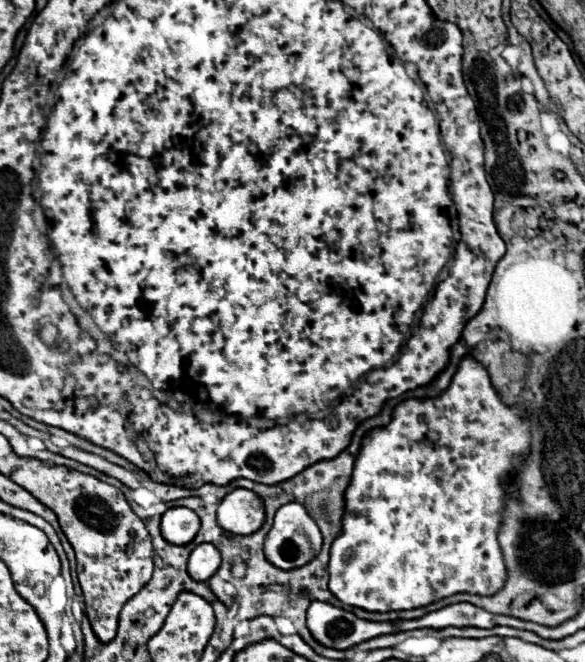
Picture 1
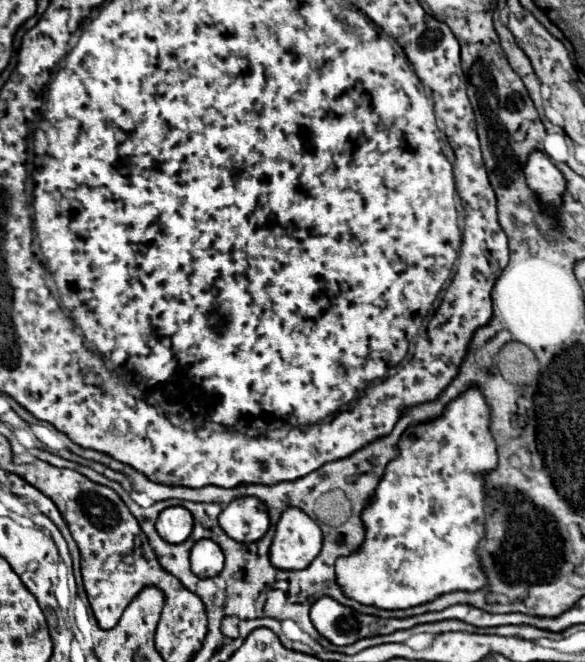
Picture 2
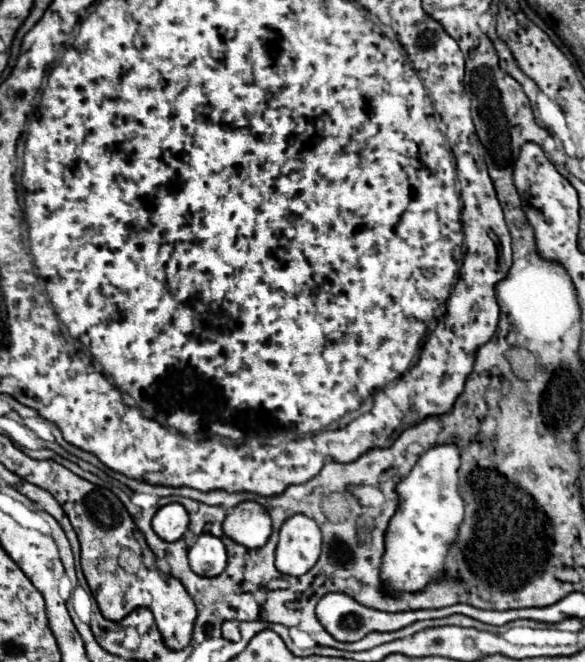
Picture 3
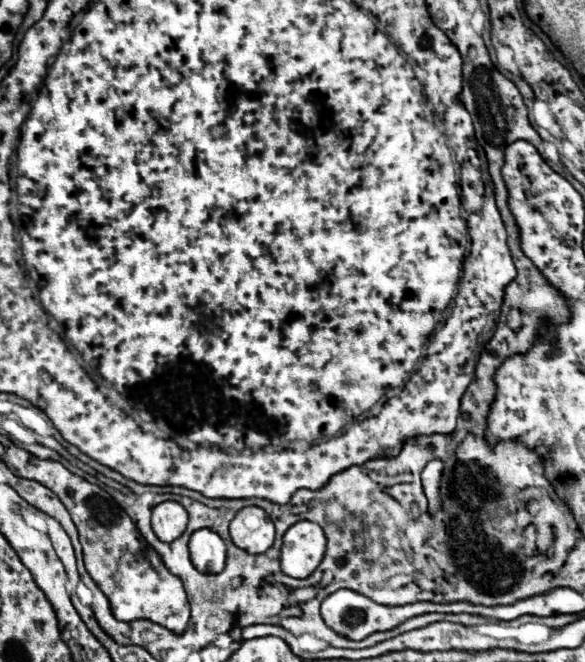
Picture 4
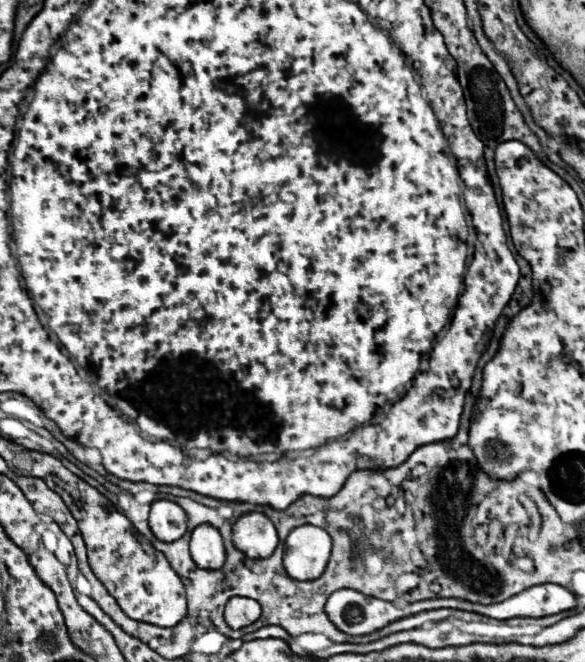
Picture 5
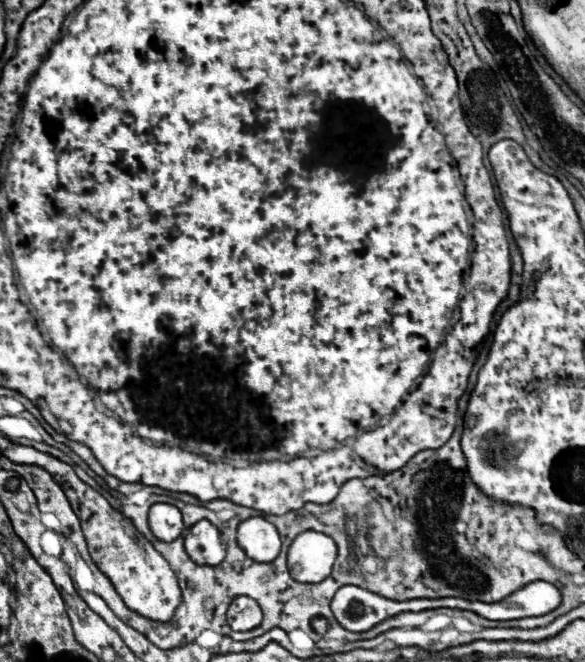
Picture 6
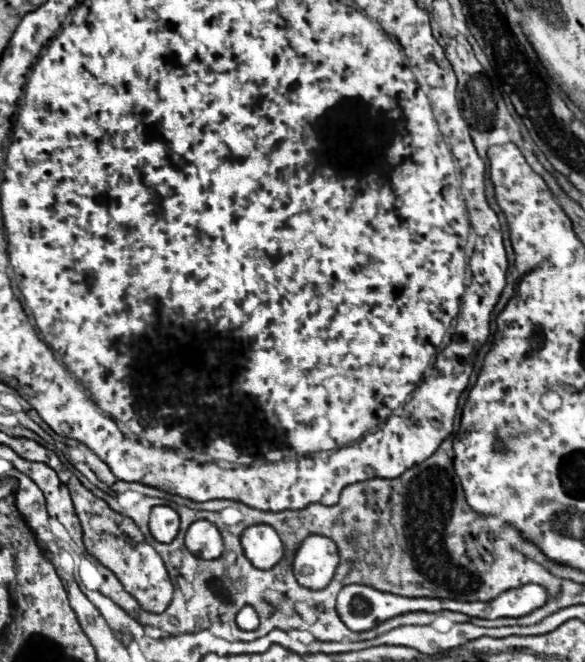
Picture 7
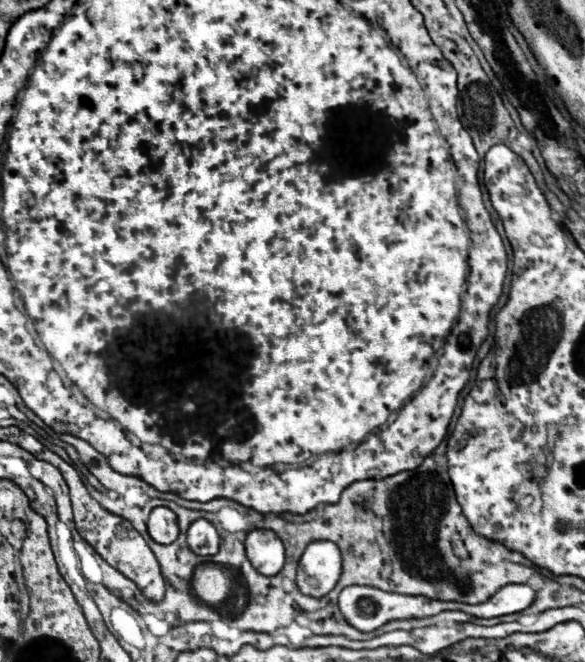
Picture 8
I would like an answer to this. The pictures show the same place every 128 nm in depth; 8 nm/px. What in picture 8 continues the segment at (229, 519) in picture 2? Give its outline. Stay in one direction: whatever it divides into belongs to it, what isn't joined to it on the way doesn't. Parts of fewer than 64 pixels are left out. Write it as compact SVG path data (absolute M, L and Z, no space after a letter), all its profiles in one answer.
M252 530L246 536L246 556L264 576L276 576L284 566L284 544L272 530Z

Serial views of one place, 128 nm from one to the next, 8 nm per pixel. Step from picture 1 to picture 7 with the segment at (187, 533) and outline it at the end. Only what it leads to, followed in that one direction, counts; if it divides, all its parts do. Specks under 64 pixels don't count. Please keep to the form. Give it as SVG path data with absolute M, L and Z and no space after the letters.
M154 506L150 514L150 534L164 544L170 544L180 528L180 516L170 506Z

